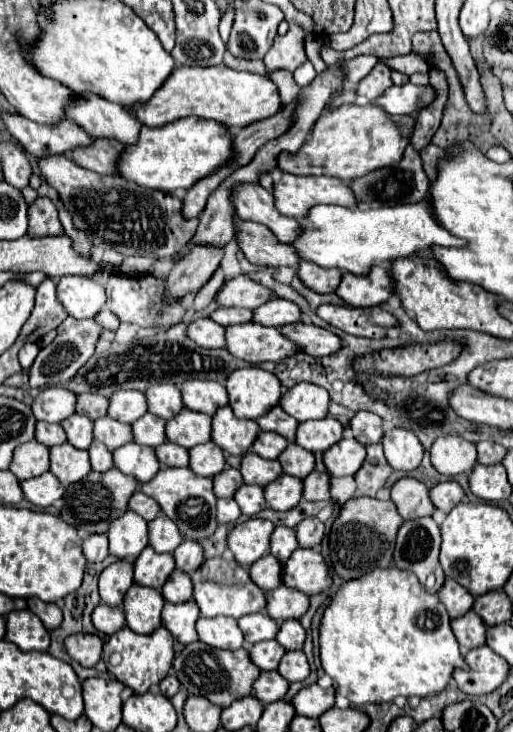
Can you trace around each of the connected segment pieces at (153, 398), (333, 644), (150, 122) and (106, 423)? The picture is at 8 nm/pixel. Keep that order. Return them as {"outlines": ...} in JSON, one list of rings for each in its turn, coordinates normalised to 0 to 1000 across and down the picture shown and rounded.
{"outlines":[[[[300,525],[285,533],[288,544],[288,563],[331,574],[339,566],[347,566],[359,552],[355,552],[355,536],[339,525]]],[[[780,776],[729,779],[663,801],[628,844],[624,904],[632,918],[651,929],[655,945],[674,951],[686,964],[749,962],[772,951],[827,954],[854,948],[873,937],[889,913],[908,913],[865,825],[850,811],[834,811],[807,784]]],[[[343,90],[339,101],[324,107],[316,120],[285,137],[285,142],[269,142],[269,148],[246,148],[285,172],[316,172],[363,158],[386,158],[402,164],[421,164],[437,172],[483,172],[491,167],[534,158],[550,148],[538,115],[503,101],[464,98],[444,90],[409,90],[409,93],[363,93]]],[[[214,568],[191,571],[183,577],[183,598],[195,601],[199,607],[207,607],[211,615],[226,615],[250,604],[261,604],[257,582],[238,579],[230,574],[218,574]]]]}

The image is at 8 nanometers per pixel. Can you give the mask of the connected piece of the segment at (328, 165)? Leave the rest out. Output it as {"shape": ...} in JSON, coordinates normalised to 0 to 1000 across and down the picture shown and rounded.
{"shape":[[[667,142],[655,150],[632,153],[612,175],[604,178],[600,191],[573,210],[546,208],[538,227],[546,235],[581,238],[581,240],[655,240],[671,249],[710,240],[733,230],[776,224],[791,197],[799,194],[803,178],[799,158],[760,158],[733,142]]]}

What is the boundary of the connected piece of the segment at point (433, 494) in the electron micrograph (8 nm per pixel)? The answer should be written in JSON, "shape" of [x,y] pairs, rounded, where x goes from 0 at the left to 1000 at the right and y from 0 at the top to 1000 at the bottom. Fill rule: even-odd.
{"shape":[[[885,656],[850,661],[846,667],[838,667],[838,680],[842,680],[846,691],[862,699],[877,699],[885,691],[893,691],[904,683],[904,678],[908,678],[904,669]]]}

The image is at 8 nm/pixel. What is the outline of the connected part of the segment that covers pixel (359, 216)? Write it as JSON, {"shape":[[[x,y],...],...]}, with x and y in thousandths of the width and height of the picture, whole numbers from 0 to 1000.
{"shape":[[[830,273],[815,279],[784,279],[784,281],[749,281],[723,284],[717,281],[674,283],[647,280],[608,281],[589,301],[585,320],[565,336],[589,350],[589,355],[604,355],[624,366],[659,366],[686,374],[717,374],[721,361],[729,355],[760,358],[772,352],[807,350],[811,342],[850,336],[904,336],[901,325],[881,322],[865,314],[842,295]]]}

